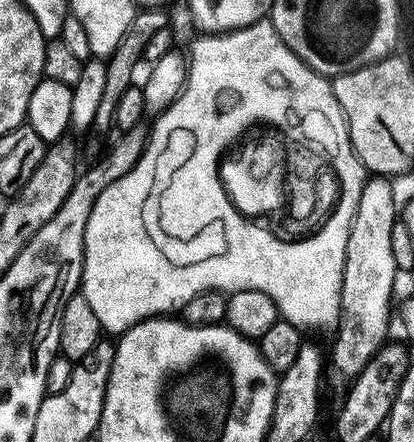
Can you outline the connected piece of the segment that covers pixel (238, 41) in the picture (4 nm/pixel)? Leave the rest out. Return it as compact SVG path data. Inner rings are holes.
M261 19L255 25L247 25L245 29L234 29L230 33L219 35L204 35L201 38L201 41L193 47L192 53L190 52L188 81L184 84L184 90L181 91L180 98L162 116L155 118L148 135L148 145L145 147L142 156L138 159L136 166L130 171L126 171L126 175L122 175L122 179L110 183L110 187L106 187L106 191L102 191L102 195L98 195L98 199L94 203L94 211L90 211L90 219L86 223L86 231L84 232L82 292L86 303L90 303L91 309L94 310L94 315L98 315L98 323L105 334L116 333L115 335L123 335L127 329L132 329L140 321L156 319L161 315L175 314L172 313L175 309L176 312L183 310L184 305L190 303L190 299L194 299L194 295L199 293L215 291L231 295L238 291L262 291L276 304L277 314L283 320L290 322L291 325L298 326L300 330L328 329L331 325L333 328L342 316L340 311L340 292L344 286L344 261L346 259L346 251L348 250L348 232L356 214L358 199L362 195L362 187L366 180L366 170L360 164L359 159L356 158L356 152L352 150L352 144L348 138L348 124L344 122L344 113L340 110L340 104L332 90L331 80L322 76L321 73L316 73L293 49L288 49L286 43L277 35L275 27L273 27L272 22L268 19Z

